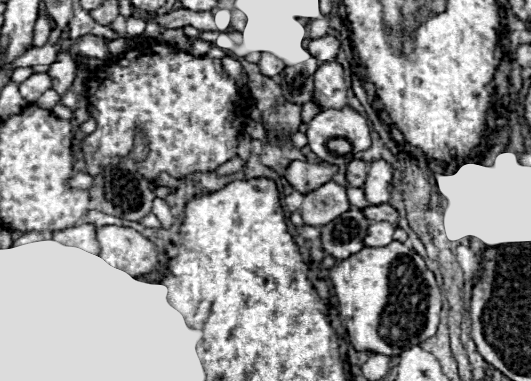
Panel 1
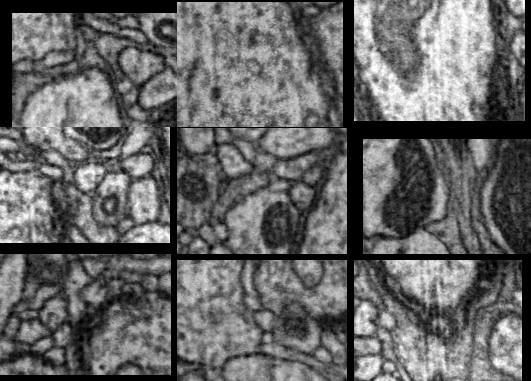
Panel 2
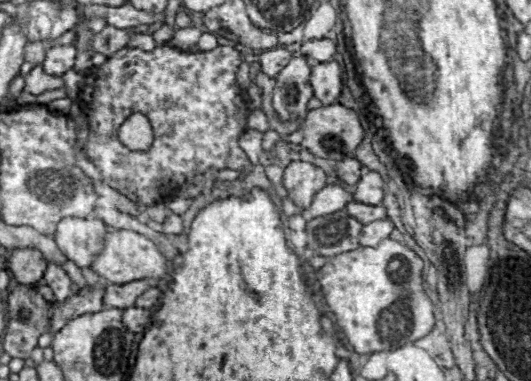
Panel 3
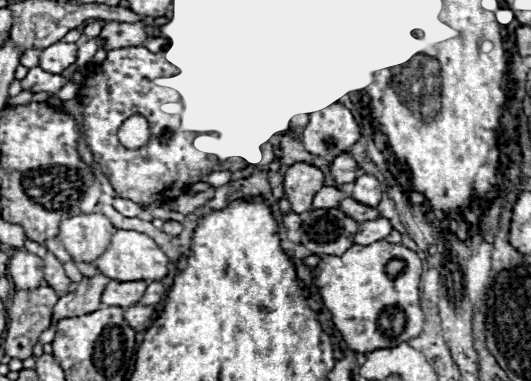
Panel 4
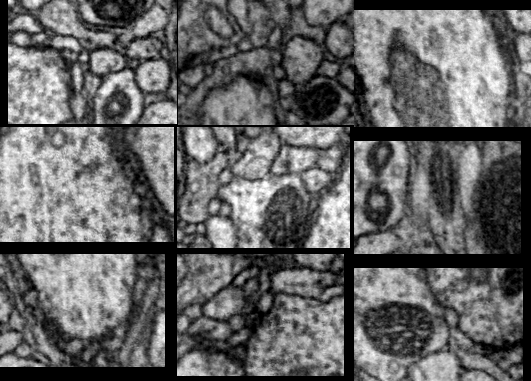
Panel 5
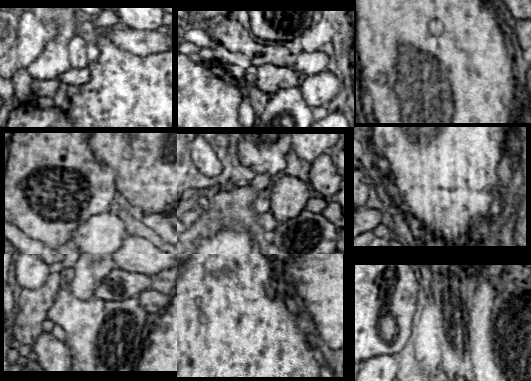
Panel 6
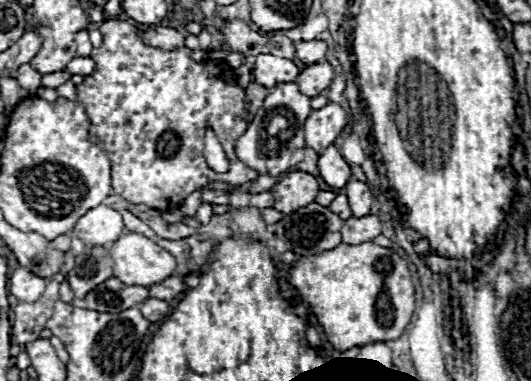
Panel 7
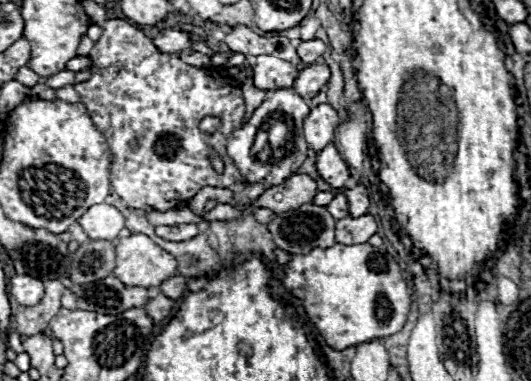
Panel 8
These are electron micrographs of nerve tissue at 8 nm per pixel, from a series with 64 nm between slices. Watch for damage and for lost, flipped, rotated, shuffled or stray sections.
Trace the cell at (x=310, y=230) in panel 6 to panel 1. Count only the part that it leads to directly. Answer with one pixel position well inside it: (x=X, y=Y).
(x=344, y=236)

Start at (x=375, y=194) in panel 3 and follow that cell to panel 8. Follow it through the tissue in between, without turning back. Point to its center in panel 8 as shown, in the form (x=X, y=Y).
(x=359, y=196)

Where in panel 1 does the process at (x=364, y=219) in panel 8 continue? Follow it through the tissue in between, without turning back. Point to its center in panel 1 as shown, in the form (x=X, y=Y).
(x=380, y=234)

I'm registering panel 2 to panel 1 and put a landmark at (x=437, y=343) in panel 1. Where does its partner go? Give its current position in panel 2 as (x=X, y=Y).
(x=446, y=227)

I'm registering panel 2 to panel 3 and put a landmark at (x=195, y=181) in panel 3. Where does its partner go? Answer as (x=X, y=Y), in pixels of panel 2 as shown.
(x=30, y=67)

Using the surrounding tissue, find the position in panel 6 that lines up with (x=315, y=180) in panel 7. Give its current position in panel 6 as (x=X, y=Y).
(x=304, y=186)

